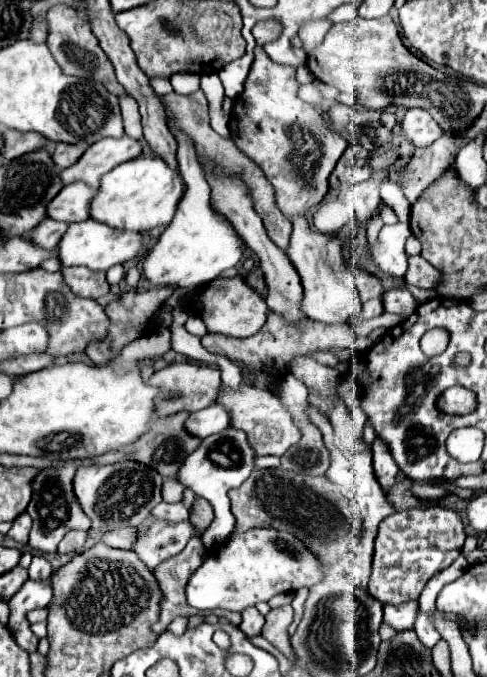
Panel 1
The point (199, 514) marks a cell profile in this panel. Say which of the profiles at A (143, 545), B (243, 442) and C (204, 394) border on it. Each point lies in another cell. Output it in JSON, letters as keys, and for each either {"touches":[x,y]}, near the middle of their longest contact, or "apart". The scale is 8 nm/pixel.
{"A":{"touches":[194,525]},"B":{"touches":[208,501]},"C":"apart"}

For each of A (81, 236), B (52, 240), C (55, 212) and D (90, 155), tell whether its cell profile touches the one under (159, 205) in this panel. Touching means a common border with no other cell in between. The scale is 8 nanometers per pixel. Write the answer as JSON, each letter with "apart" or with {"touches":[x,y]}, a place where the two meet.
{"A":{"touches":[117,226]},"B":"apart","C":{"touches":[92,202]},"D":{"touches":[114,168]}}

